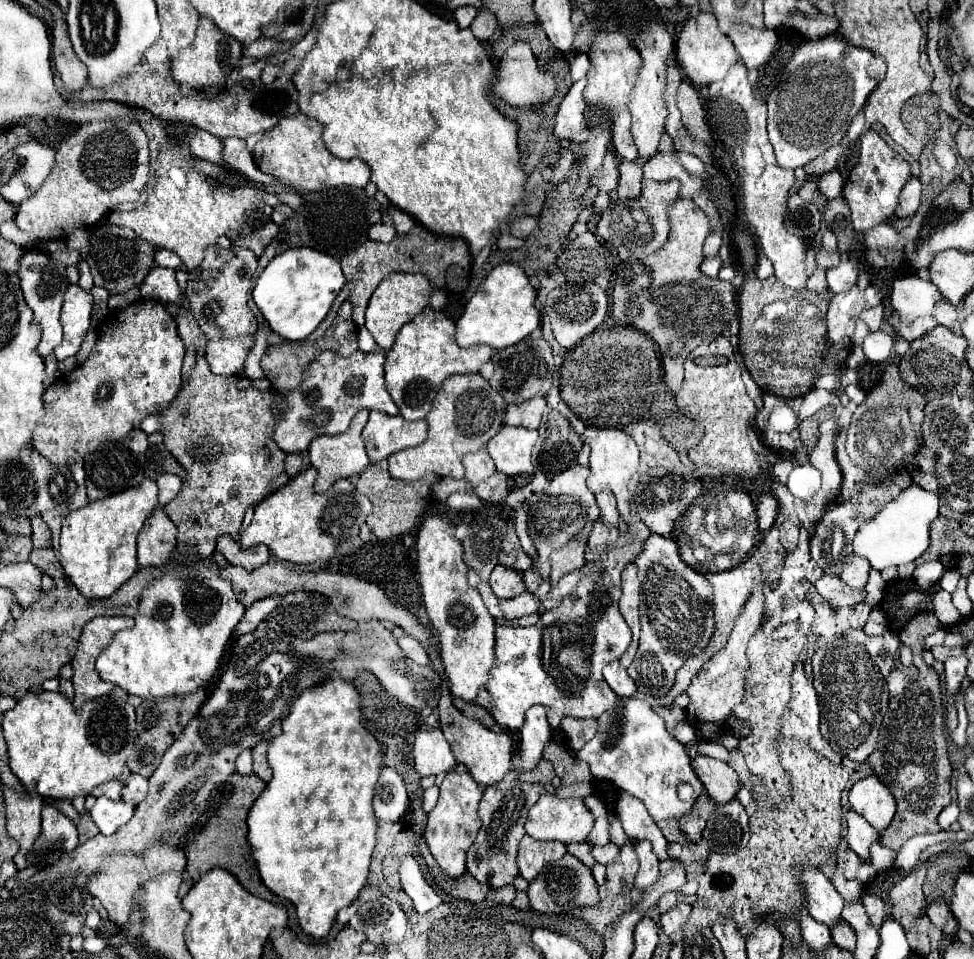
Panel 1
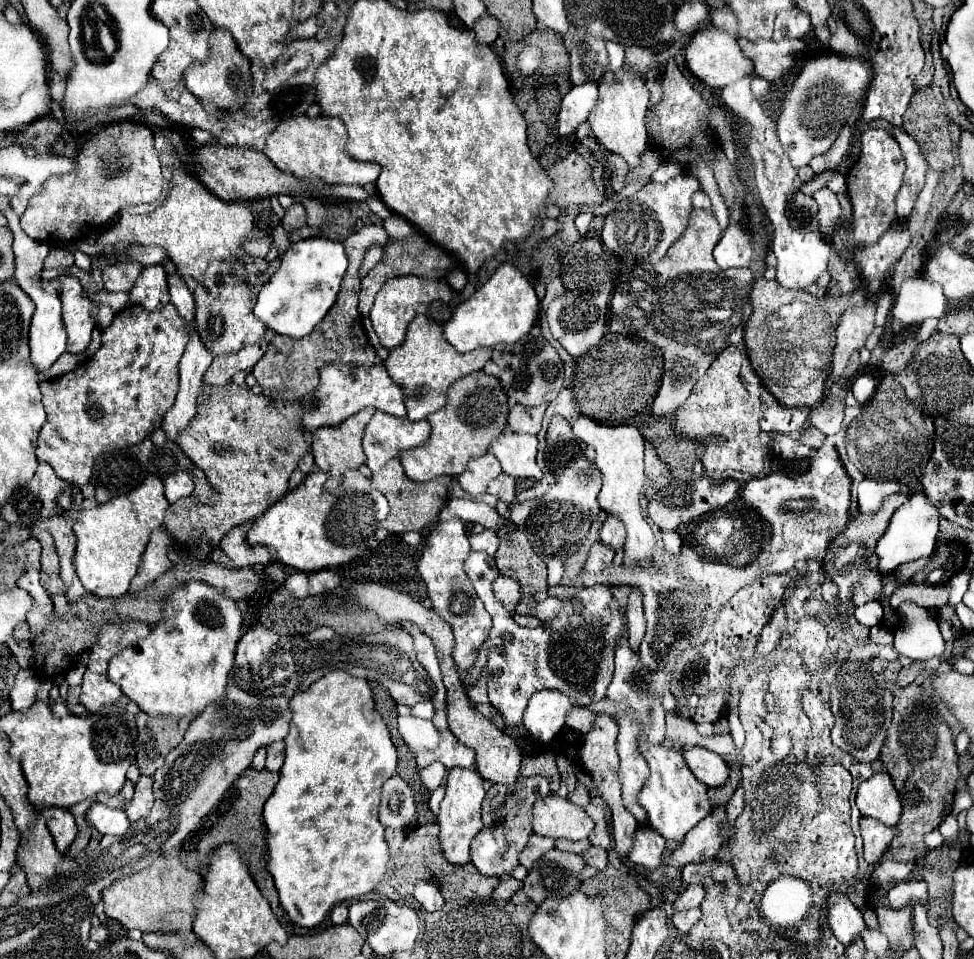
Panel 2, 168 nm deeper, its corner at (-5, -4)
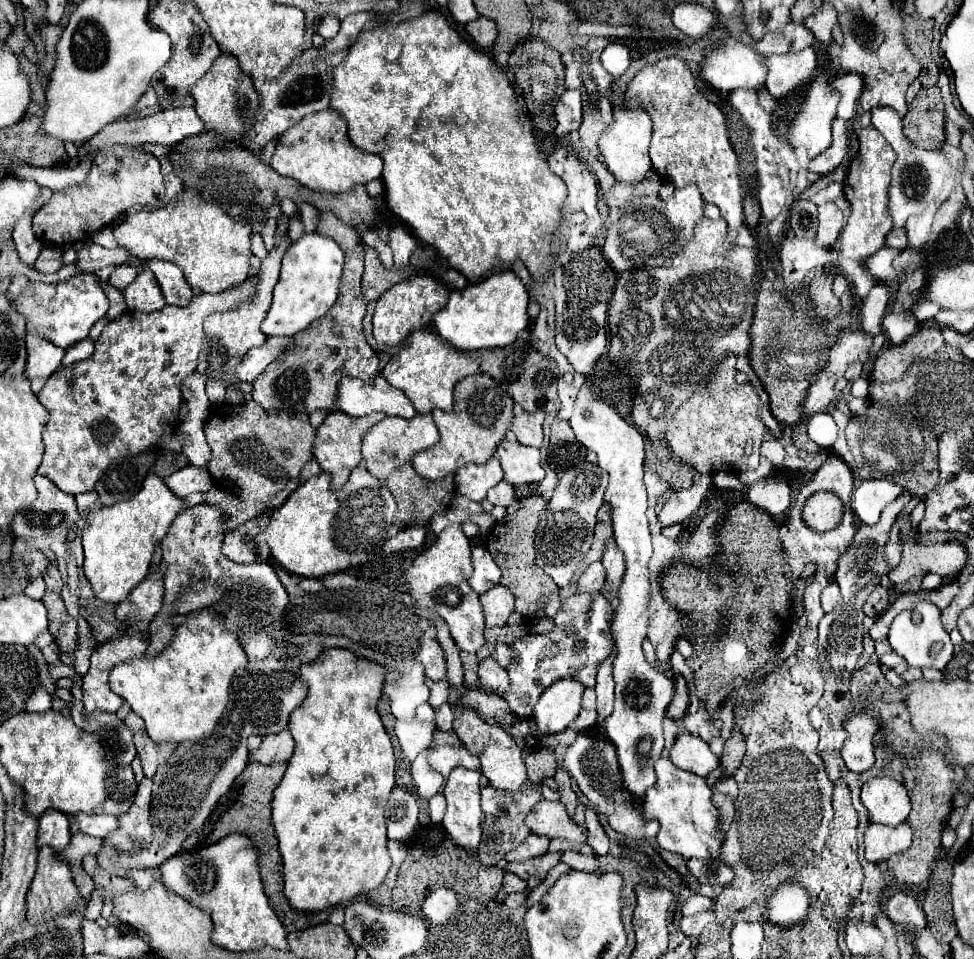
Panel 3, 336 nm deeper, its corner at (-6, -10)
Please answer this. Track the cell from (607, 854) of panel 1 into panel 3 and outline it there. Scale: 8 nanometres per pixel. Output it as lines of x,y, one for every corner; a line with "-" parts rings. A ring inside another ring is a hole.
564,852
562,854
562,862
566,862
570,868
574,870
582,870
582,872
596,872
600,862
594,854
586,856
586,854
578,854
578,852

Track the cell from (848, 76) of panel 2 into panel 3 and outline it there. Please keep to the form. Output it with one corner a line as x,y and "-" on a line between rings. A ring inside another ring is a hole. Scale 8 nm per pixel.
824,72
808,86
804,104
802,104
798,116
794,118
794,122
790,124
790,130
788,130
788,144
794,150
804,148
810,160
820,156
832,144
832,122
836,118
836,108
838,108
838,102
840,102
840,94
836,90
832,90
832,86
830,86
832,78
834,78
834,74

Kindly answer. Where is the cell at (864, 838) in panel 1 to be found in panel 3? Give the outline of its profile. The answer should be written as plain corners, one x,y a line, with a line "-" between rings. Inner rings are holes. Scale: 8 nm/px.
904,822
896,828
884,824
870,824
864,832
864,856
872,864
888,860
892,854
906,850
912,842
912,828

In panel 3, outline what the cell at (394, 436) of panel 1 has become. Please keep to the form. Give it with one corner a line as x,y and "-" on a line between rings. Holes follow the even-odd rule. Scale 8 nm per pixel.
416,414
412,420
404,418
390,418
386,416
382,422
372,426
368,434
362,440
362,458
364,466
368,468
370,474
374,474
380,480
386,480
392,470
402,466
404,462
410,462
412,456
420,450
426,450
438,442
438,430
434,426
434,420
430,414
420,416

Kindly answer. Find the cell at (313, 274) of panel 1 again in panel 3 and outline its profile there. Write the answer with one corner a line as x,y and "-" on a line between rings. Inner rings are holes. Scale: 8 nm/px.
312,232
292,242
282,258
280,280
274,288
272,306
262,320
262,332
266,336
294,336
322,318
338,298
342,264
344,252
332,238

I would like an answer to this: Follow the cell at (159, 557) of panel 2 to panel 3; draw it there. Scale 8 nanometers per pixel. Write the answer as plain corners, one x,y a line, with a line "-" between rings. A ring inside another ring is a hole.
152,566
150,574
128,594
124,602
116,606
116,616
126,622
152,620
160,610
164,596
164,570
160,566

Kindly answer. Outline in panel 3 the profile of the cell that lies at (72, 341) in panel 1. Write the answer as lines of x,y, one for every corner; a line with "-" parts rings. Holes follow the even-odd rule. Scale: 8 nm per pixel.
78,274
66,282
60,282
56,286
56,294
52,302
44,302
40,294
24,296
22,300
14,302
14,308
26,316
28,332
36,330
46,340
54,342
56,346
68,350
76,342
82,342
88,338
90,328
106,316
108,312
108,298
102,292
96,274

